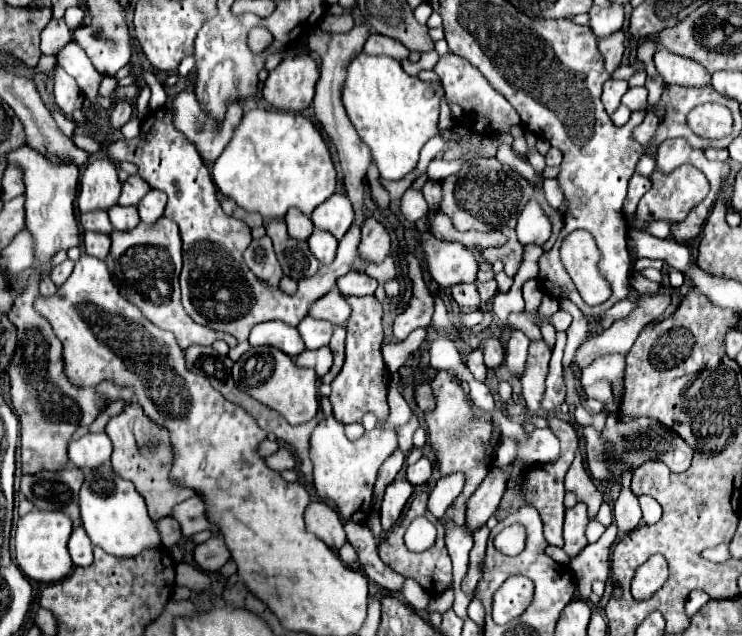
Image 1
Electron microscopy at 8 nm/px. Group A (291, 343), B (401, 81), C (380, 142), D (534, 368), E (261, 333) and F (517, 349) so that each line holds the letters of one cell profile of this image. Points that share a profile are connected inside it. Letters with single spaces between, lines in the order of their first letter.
A E
B C
D
F

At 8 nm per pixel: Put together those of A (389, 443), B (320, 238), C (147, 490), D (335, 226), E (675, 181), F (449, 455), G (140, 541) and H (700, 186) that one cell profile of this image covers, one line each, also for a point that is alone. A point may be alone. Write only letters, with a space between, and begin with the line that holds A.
A
B
C
D
E H
F
G

